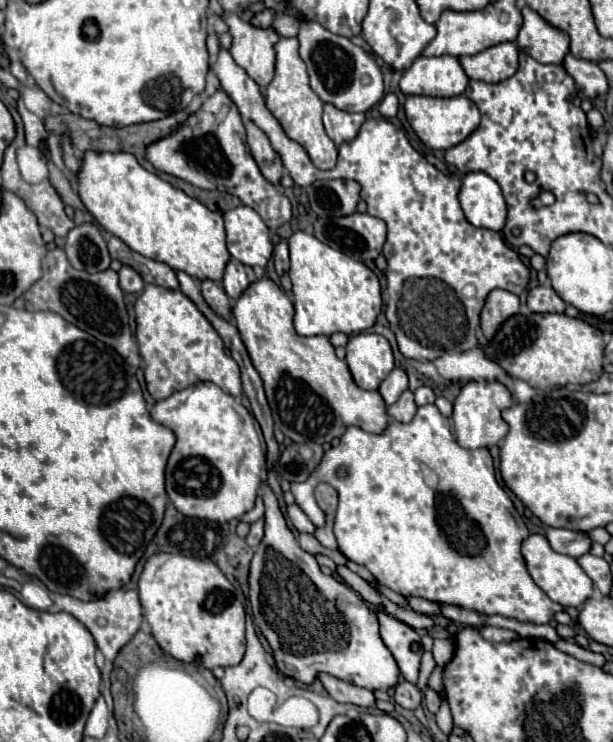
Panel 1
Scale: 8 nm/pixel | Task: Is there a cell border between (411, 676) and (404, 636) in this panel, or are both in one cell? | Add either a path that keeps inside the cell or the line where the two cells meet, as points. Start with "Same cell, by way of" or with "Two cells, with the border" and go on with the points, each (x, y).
Same cell, by way of (404, 656)

